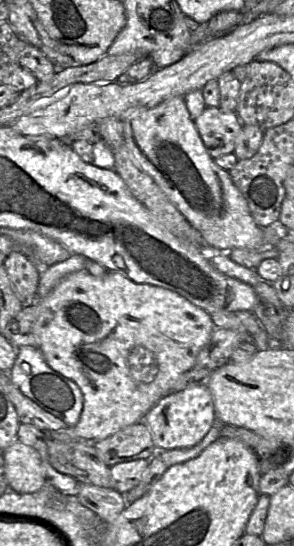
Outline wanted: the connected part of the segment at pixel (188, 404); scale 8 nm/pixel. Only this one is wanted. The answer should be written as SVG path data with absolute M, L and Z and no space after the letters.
M195 386L165 395L139 422L143 422L149 428L157 452L158 450L189 448L198 444L208 433L215 419L211 391L207 386Z

